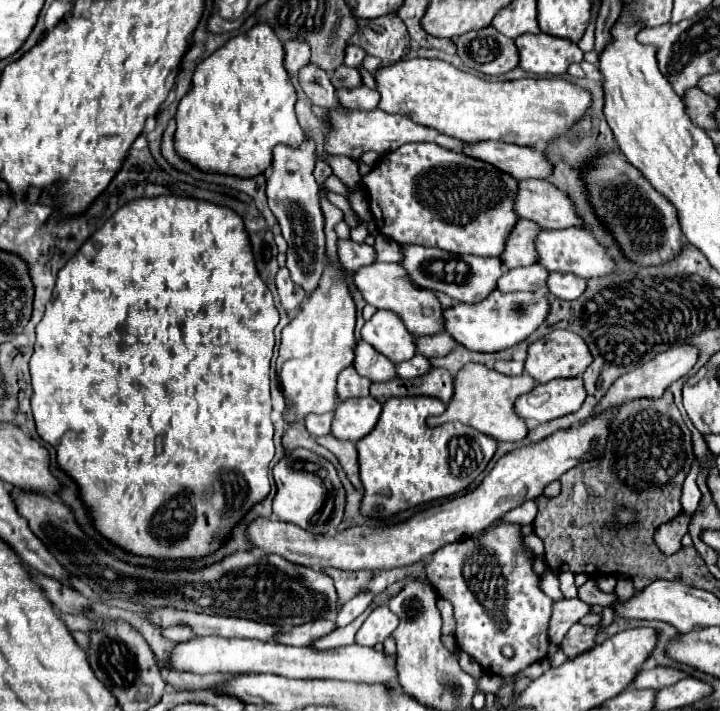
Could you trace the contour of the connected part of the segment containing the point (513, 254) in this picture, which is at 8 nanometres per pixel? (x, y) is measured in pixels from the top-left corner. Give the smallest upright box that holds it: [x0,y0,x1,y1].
[500,220,540,268]

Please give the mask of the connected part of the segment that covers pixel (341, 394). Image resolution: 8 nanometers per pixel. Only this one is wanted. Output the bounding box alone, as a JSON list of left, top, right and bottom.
[338,366,370,400]

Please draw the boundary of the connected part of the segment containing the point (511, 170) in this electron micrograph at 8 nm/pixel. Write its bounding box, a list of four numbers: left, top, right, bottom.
[460,140,552,180]

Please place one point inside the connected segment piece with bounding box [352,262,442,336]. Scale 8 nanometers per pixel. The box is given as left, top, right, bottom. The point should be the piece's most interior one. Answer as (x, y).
(387, 286)

